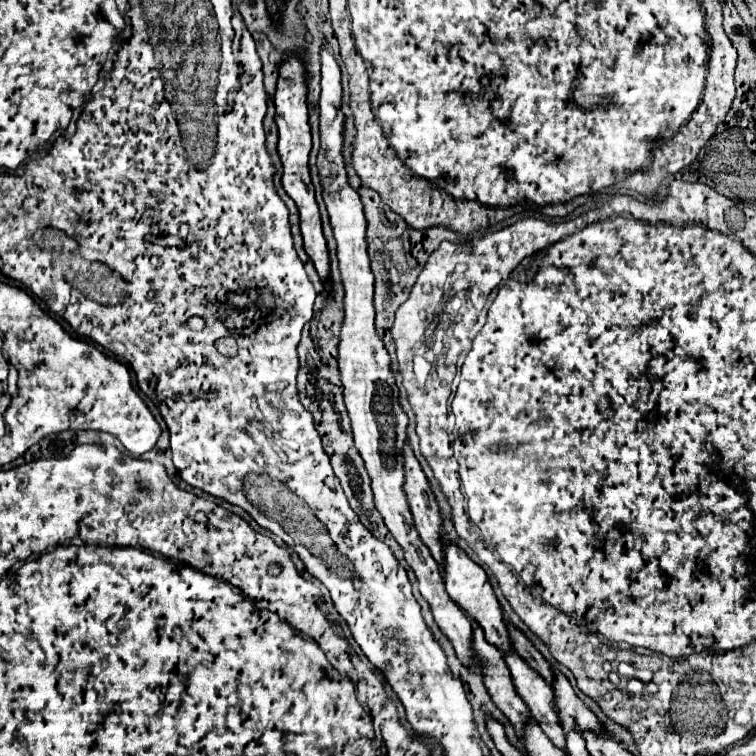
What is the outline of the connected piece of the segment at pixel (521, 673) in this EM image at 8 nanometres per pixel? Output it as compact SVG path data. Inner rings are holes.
M514 648L508 652L502 652L502 656L508 664L514 688L518 696L526 702L532 718L540 724L540 728L552 740L552 744L556 744L558 748L564 748L564 732L562 732L558 714L552 706L554 698L552 698L550 684L536 670L528 668L528 664L520 660Z

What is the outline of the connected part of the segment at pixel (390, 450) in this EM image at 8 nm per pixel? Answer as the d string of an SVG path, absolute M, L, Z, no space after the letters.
M328 46L320 50L322 62L322 94L320 94L320 152L318 152L318 170L324 188L324 202L330 214L332 232L336 238L338 252L338 268L344 284L344 322L340 328L340 344L338 344L338 368L340 382L344 386L344 404L350 414L354 444L366 464L368 476L372 480L372 492L376 510L382 514L390 534L404 548L404 558L408 566L414 570L418 580L418 590L430 604L432 616L440 630L452 642L458 658L466 666L476 666L470 648L472 626L464 610L454 604L454 600L444 590L444 578L438 562L432 558L430 550L422 544L412 514L406 502L406 494L402 490L404 470L402 470L402 444L406 442L406 426L408 418L398 404L398 388L394 384L394 376L390 372L390 356L384 348L384 342L374 330L374 276L370 272L370 260L366 254L366 218L362 212L362 202L356 190L348 186L344 160L342 160L342 130L344 130L344 114L340 112L340 66L334 60Z

